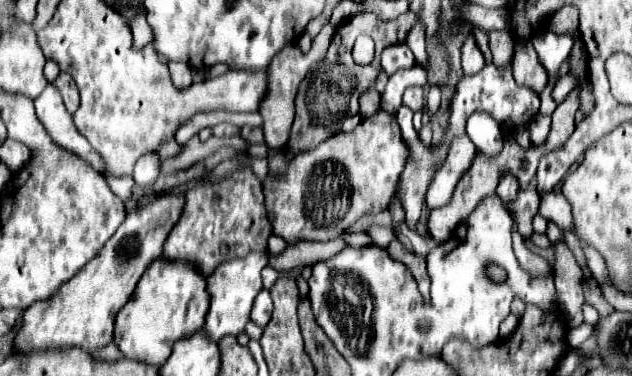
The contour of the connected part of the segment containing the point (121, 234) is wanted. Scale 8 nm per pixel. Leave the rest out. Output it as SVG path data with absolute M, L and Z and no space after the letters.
M162 194L150 204L130 210L120 228L102 246L98 256L90 260L80 272L58 288L58 292L46 300L34 302L22 316L22 328L16 338L16 350L38 348L72 348L86 346L86 352L94 352L112 342L114 318L122 304L130 300L144 270L162 256L162 246L180 220L184 210L184 194Z

